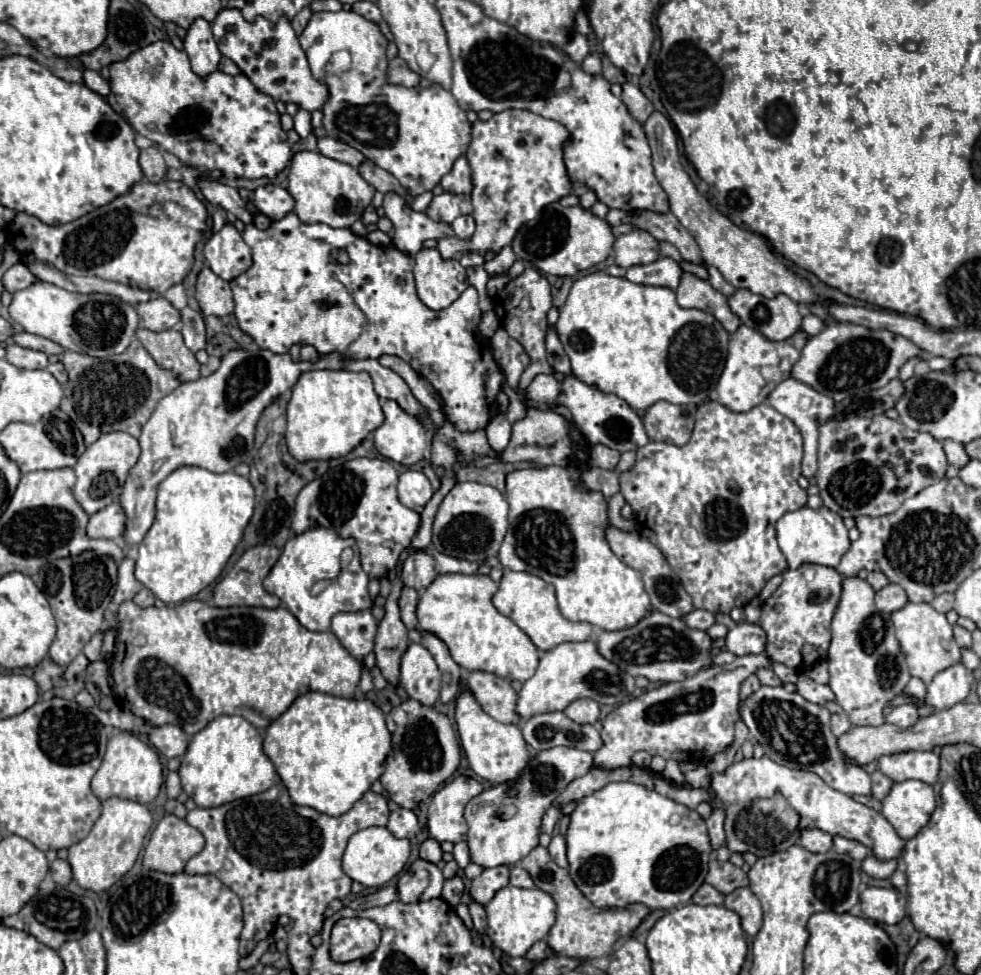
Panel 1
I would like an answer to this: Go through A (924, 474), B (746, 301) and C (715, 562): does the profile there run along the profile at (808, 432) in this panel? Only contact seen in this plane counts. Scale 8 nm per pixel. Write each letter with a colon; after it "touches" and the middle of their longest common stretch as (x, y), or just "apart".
A: touches (817, 443)
B: apart
C: touches (796, 426)

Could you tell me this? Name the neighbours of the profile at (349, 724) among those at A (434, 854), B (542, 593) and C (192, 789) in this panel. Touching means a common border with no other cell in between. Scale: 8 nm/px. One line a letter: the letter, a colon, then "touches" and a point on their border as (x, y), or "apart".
A: apart
B: apart
C: touches (269, 758)

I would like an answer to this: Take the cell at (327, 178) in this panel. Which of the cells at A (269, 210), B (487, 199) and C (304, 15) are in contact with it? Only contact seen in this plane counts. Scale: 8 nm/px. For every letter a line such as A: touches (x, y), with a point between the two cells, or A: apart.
A: touches (291, 196)
B: apart
C: apart

